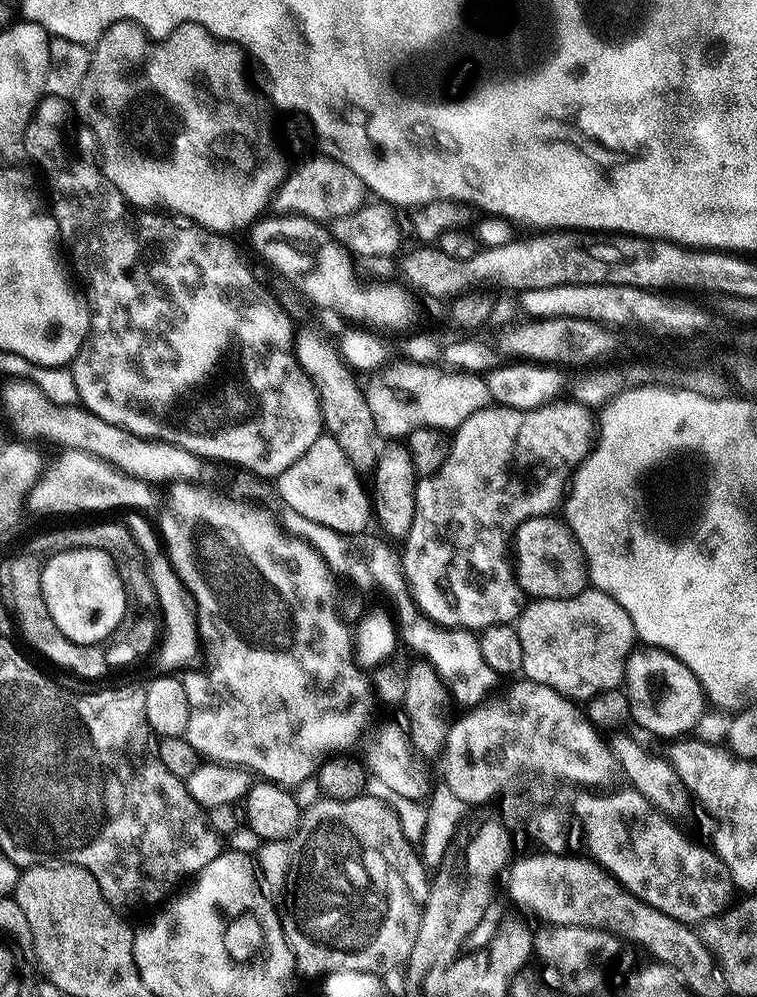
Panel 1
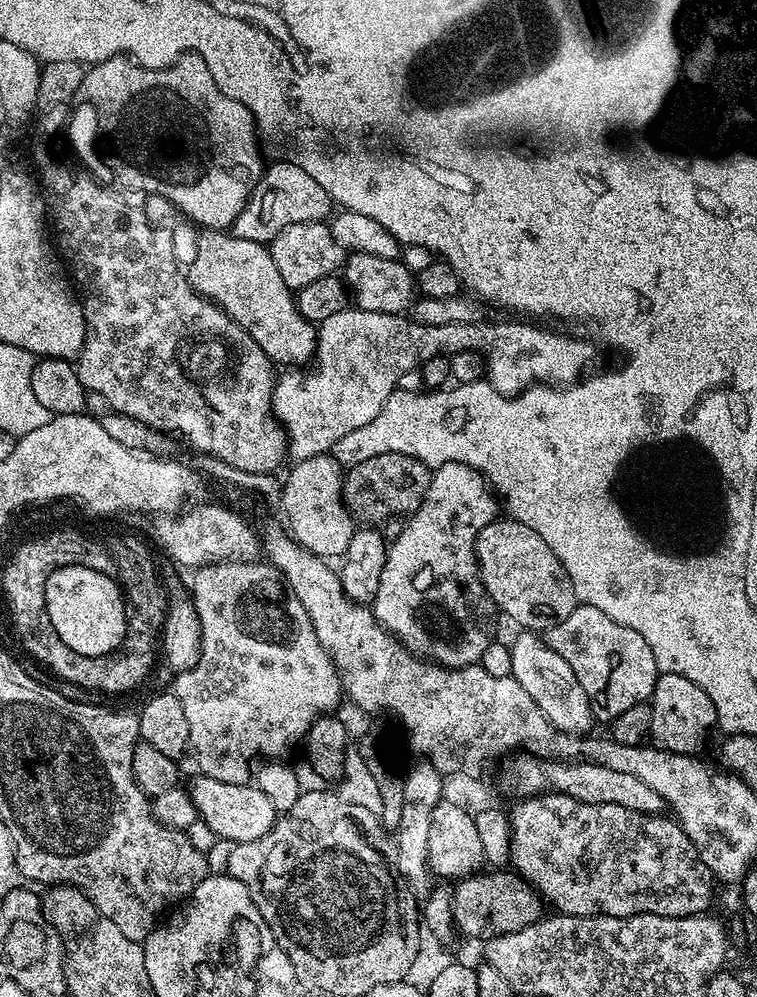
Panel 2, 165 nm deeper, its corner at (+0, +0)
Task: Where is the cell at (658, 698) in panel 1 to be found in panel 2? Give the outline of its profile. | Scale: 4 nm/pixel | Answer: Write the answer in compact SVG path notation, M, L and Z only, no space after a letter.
M660 672L650 697L652 706L651 739L668 752L695 753L704 744L704 739L717 727L714 702L700 686L694 686L688 678L673 672Z

